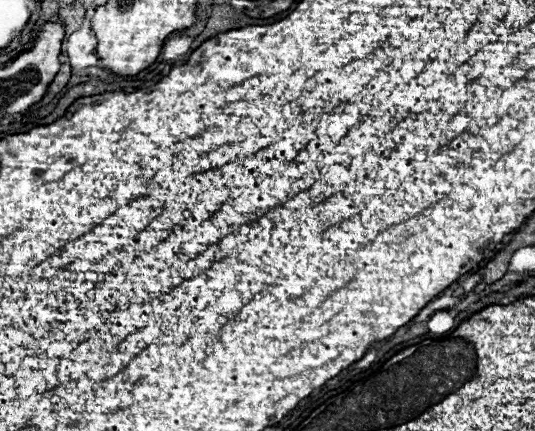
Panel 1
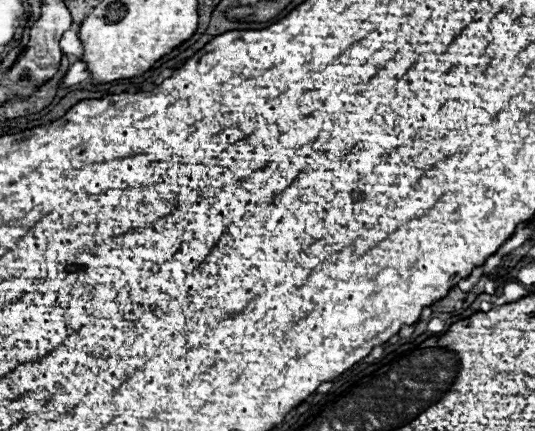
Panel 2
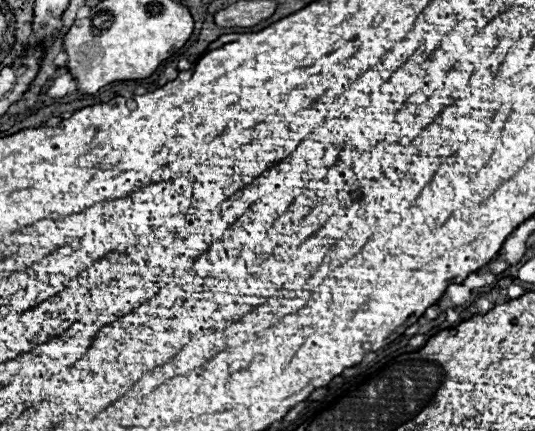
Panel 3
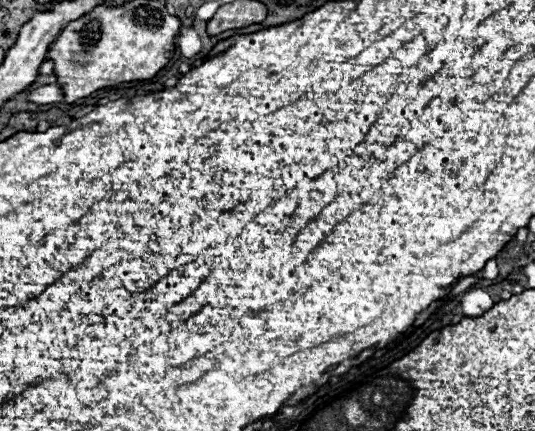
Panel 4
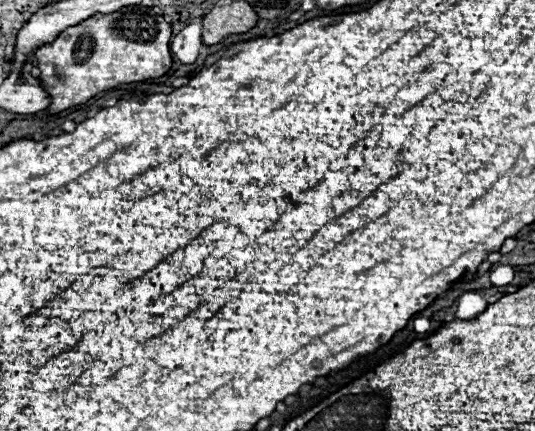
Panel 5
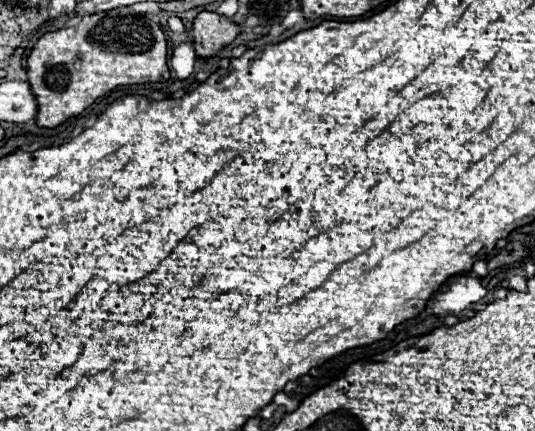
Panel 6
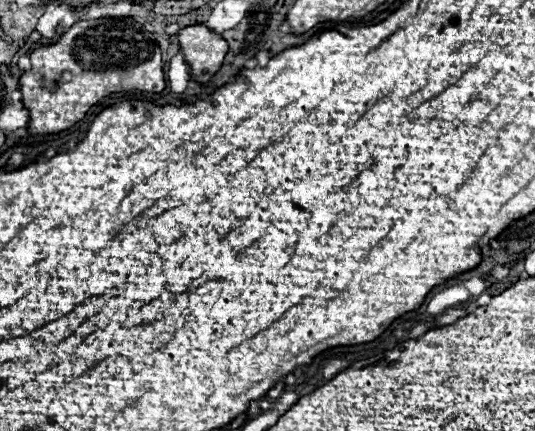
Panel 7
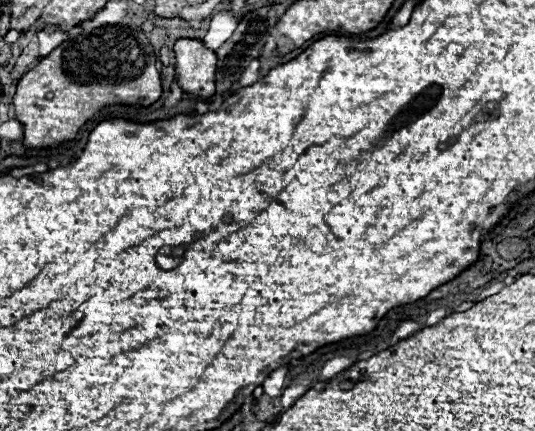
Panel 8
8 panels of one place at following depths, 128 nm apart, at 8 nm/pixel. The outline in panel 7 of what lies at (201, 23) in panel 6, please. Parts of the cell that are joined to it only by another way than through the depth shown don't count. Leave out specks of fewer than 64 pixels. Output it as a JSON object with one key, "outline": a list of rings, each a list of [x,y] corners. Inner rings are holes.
{"outline":[[[196,24],[180,30],[178,42],[184,54],[184,62],[190,68],[192,80],[198,84],[208,84],[210,78],[220,70],[228,52],[226,40],[210,32],[204,24]]]}

